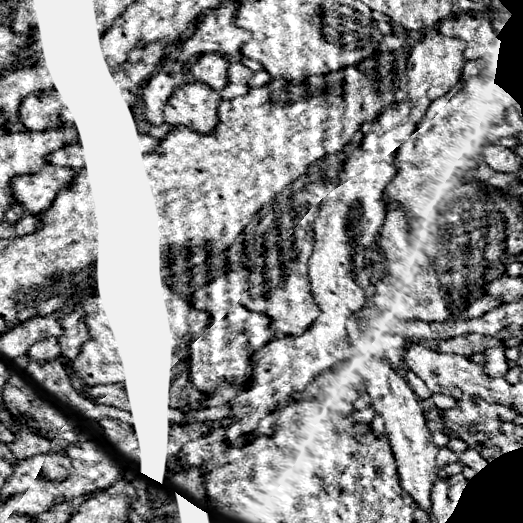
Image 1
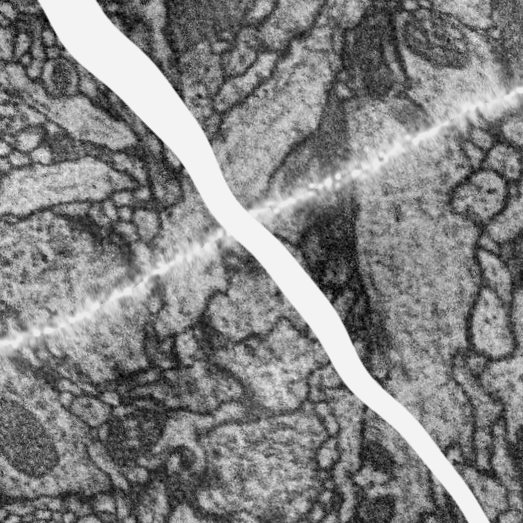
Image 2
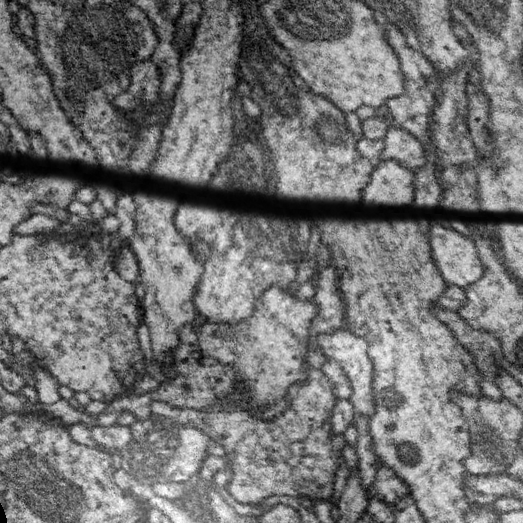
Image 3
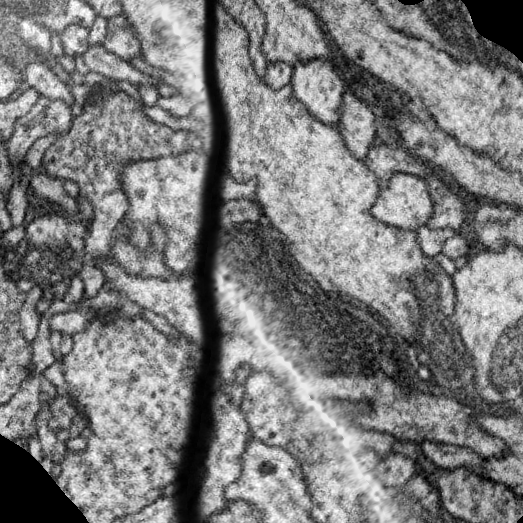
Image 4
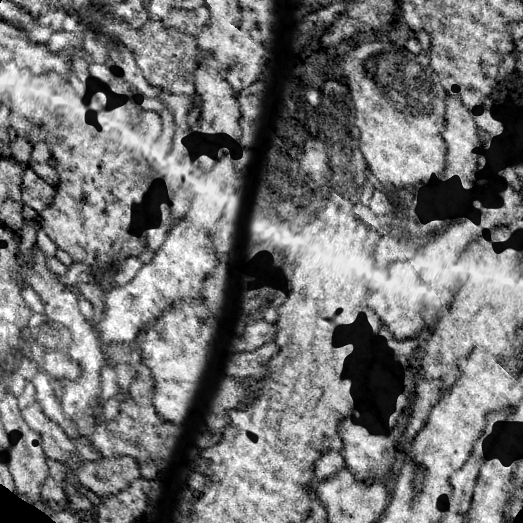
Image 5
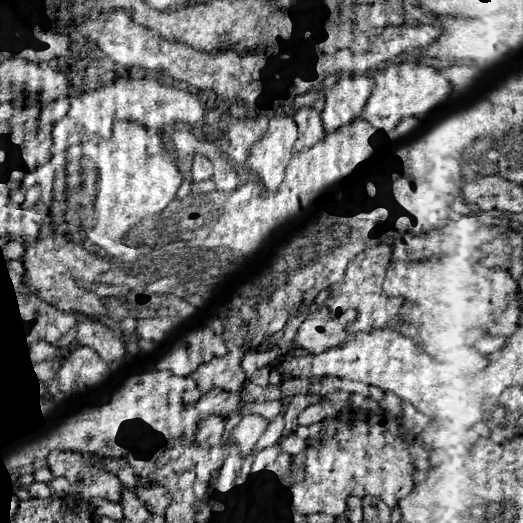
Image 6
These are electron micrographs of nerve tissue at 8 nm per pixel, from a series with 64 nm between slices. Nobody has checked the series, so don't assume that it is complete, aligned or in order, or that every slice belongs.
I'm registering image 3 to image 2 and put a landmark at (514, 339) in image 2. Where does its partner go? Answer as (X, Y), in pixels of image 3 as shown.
(475, 260)

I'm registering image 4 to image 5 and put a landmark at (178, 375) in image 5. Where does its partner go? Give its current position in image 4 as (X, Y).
(145, 200)

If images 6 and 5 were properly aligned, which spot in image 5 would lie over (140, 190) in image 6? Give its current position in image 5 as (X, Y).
(381, 133)

